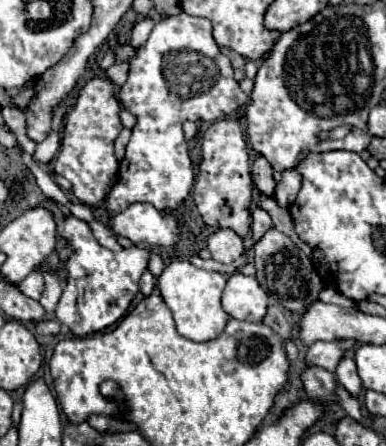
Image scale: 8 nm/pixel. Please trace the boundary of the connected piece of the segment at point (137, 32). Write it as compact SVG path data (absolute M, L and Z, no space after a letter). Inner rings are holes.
M142 18L142 20L134 26L134 30L132 30L132 40L130 40L130 44L132 44L134 48L140 48L140 46L148 40L154 24L156 24L156 22L154 22L152 18Z

